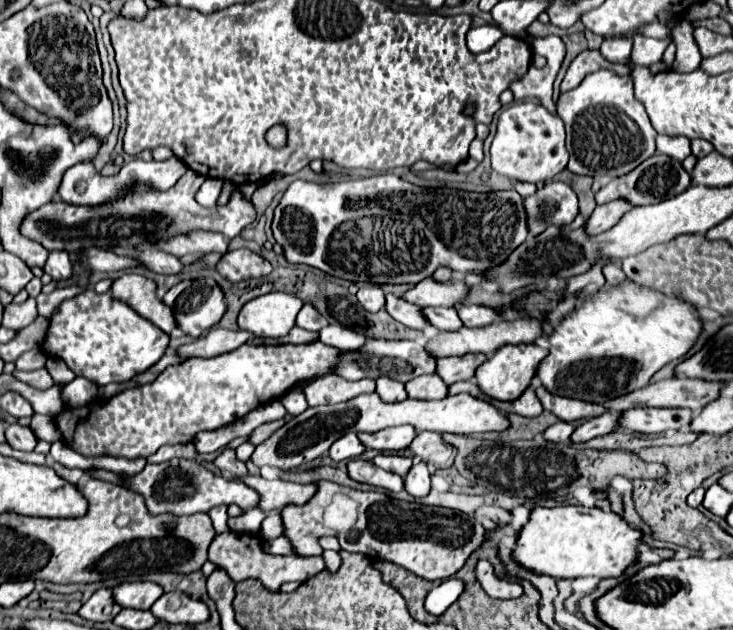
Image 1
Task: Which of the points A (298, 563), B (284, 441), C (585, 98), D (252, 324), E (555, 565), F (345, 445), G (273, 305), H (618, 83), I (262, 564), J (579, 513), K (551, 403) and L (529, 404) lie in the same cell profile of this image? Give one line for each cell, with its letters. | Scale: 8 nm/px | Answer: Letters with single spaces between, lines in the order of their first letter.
A I
B
C H
D G
E J
F
K
L

